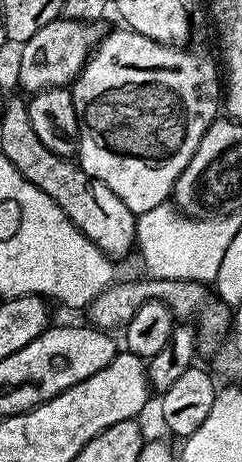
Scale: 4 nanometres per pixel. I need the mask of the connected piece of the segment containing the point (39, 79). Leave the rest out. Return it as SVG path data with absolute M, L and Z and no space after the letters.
M60 17L40 32L35 33L29 42L22 46L19 65L19 83L29 93L45 88L68 86L83 70L101 37L96 24L88 21L71 20Z

